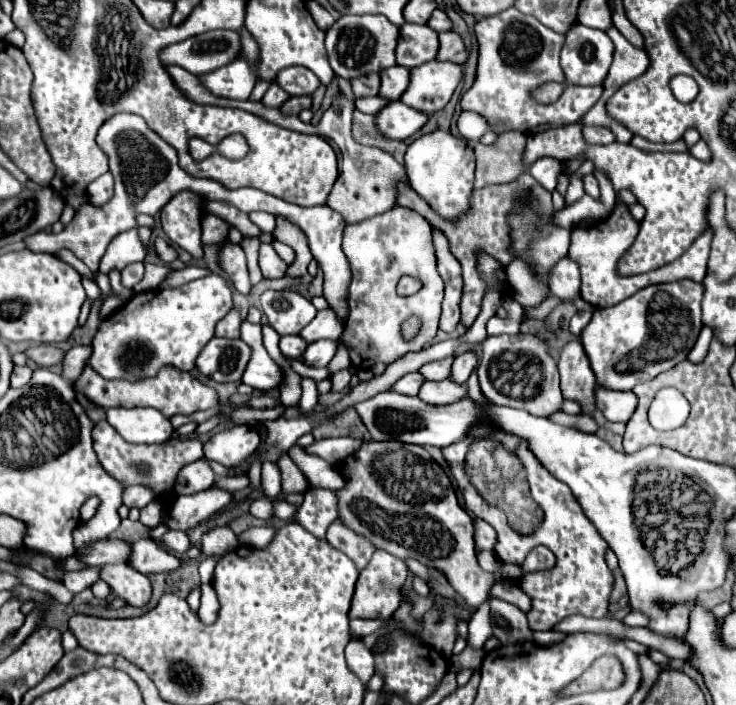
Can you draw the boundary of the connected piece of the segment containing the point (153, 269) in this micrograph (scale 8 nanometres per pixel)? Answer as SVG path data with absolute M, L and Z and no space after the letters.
M144 261L144 267L146 267L144 277L142 277L142 281L134 287L134 293L144 293L144 291L154 291L154 289L158 289L160 281L162 281L162 279L166 277L166 273L170 271L170 267L166 267L166 265L154 265L154 263L148 263L148 261Z

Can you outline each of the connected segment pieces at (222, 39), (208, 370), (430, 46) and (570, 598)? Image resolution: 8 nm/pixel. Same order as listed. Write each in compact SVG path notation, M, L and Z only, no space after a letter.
M206 31L160 49L160 61L166 65L180 65L194 75L204 75L234 61L240 49L238 31Z
M212 337L198 355L196 367L204 375L210 375L220 383L226 381L236 383L240 381L248 361L250 361L250 347L242 339Z
M402 25L396 45L396 65L418 67L436 57L438 51L438 33L428 25Z
M496 429L494 433L524 463L524 467L528 471L528 483L530 483L532 497L544 509L544 523L532 535L518 535L516 531L512 531L508 527L504 511L498 511L496 507L490 507L480 497L480 493L462 475L460 475L460 479L462 479L460 483L464 483L464 485L460 487L460 491L462 491L462 497L464 497L466 509L472 511L476 517L484 519L486 523L490 523L496 529L498 539L496 539L496 545L494 545L494 553L498 555L498 559L502 563L522 565L528 551L536 545L546 545L556 555L556 565L552 569L534 571L534 573L524 571L518 579L518 587L532 601L532 609L526 613L530 627L534 631L552 629L558 621L562 621L564 617L576 615L576 613L580 613L584 617L606 617L608 615L608 605L610 605L610 593L612 593L612 587L614 587L612 571L608 569L606 559L604 559L604 555L608 551L608 543L602 539L602 535L590 523L590 519L584 515L584 511L578 505L578 501L574 499L570 487L566 483L558 481L538 459L534 459L534 453L528 449L530 445L524 439L520 439L520 437L516 437L508 431L502 431L502 429Z

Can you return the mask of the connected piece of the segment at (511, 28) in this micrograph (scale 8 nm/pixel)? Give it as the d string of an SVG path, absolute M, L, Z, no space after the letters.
M510 7L476 21L474 33L478 39L478 69L474 85L462 95L462 109L482 113L488 123L494 125L494 131L498 127L500 131L534 135L558 125L576 123L600 99L602 85L568 85L562 97L552 105L540 105L530 99L530 89L546 81L564 81L564 71L560 67L564 35L546 29L536 17L526 17L518 13L516 7Z

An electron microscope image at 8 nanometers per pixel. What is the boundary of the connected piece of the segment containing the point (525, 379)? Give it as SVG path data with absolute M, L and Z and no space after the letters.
M526 333L488 337L482 343L478 379L482 393L490 403L522 409L536 417L548 417L550 413L560 411L564 399L560 393L560 375L556 359L548 353L548 347L538 341L538 337Z

